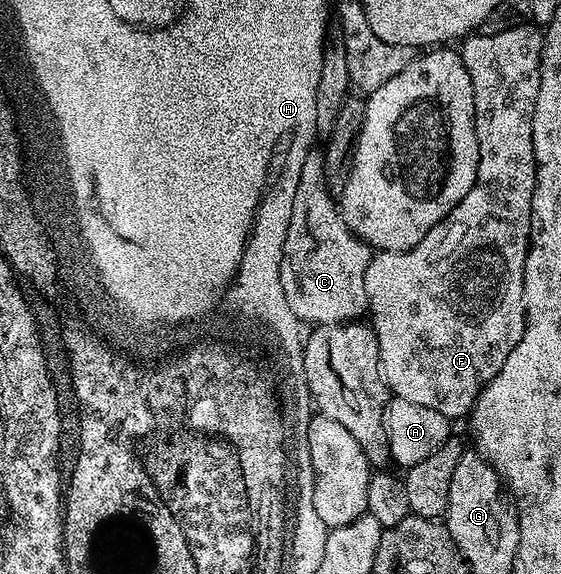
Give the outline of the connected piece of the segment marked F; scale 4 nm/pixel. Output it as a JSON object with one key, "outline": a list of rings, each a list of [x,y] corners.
{"outline":[[[512,23],[509,29],[500,29],[497,33],[477,32],[463,38],[458,52],[466,63],[466,71],[470,71],[470,83],[474,87],[474,123],[476,124],[476,138],[478,139],[478,175],[474,187],[412,249],[404,253],[377,252],[371,258],[366,267],[366,299],[368,300],[368,313],[372,321],[370,328],[376,332],[378,339],[378,351],[380,352],[380,370],[384,376],[384,382],[388,385],[388,392],[393,398],[401,397],[416,403],[421,407],[433,408],[439,414],[449,419],[467,418],[472,412],[478,395],[484,389],[494,375],[506,363],[506,355],[518,347],[518,343],[524,334],[526,323],[526,307],[524,306],[524,264],[528,254],[528,239],[532,235],[532,196],[536,186],[536,160],[534,159],[534,139],[532,138],[532,116],[534,115],[534,103],[538,99],[538,83],[540,82],[540,56],[544,46],[543,32],[532,23]]]}

